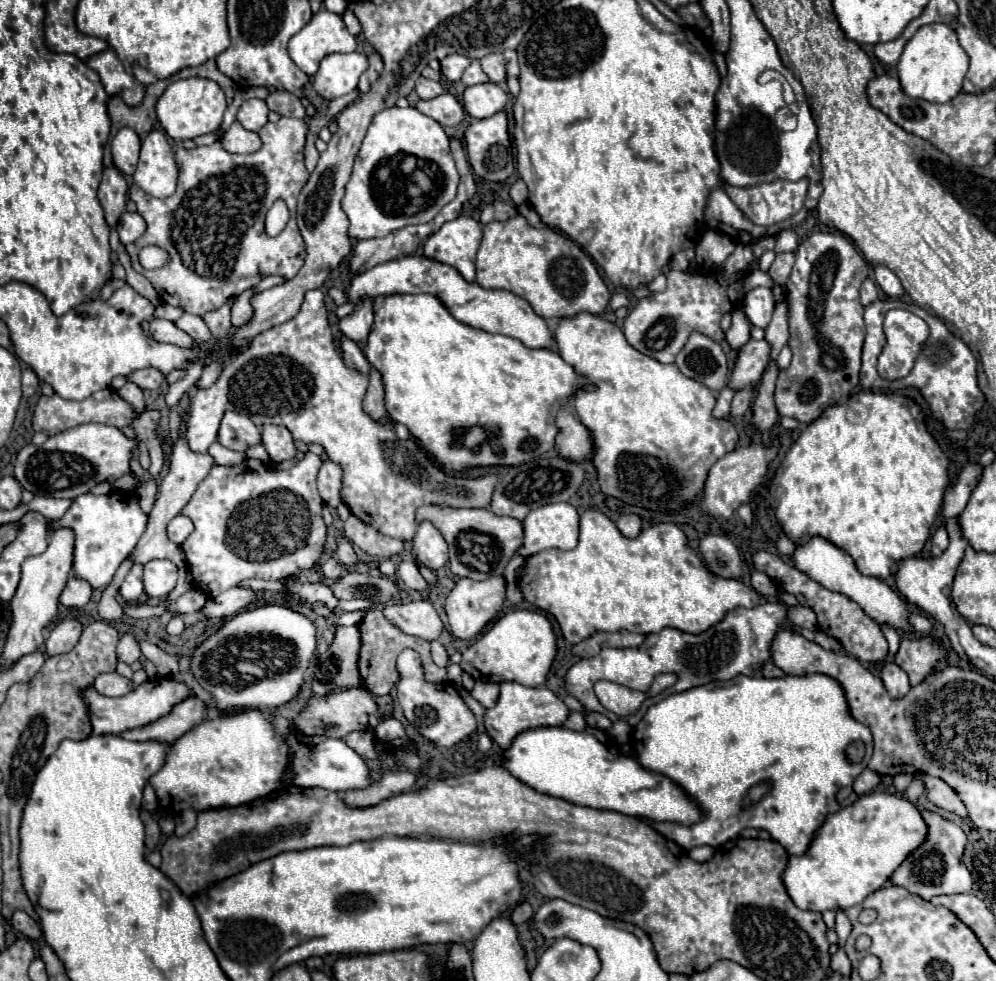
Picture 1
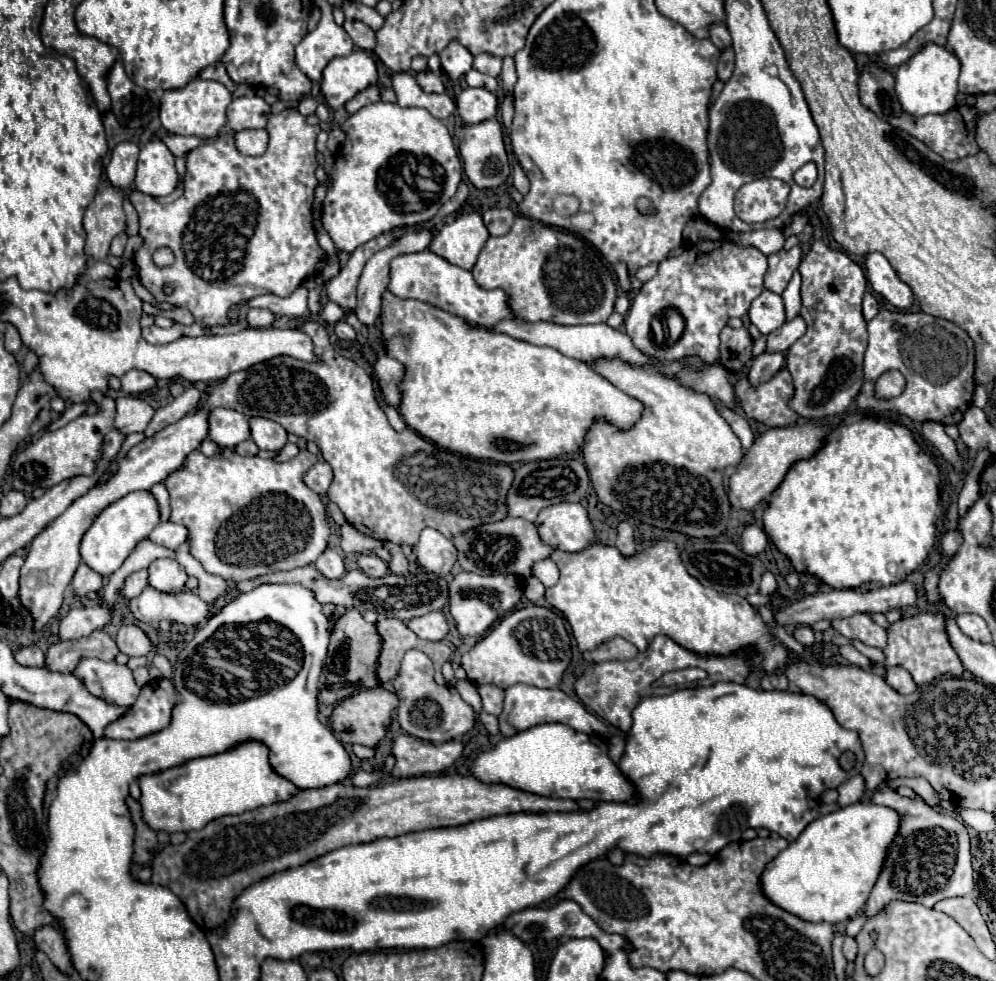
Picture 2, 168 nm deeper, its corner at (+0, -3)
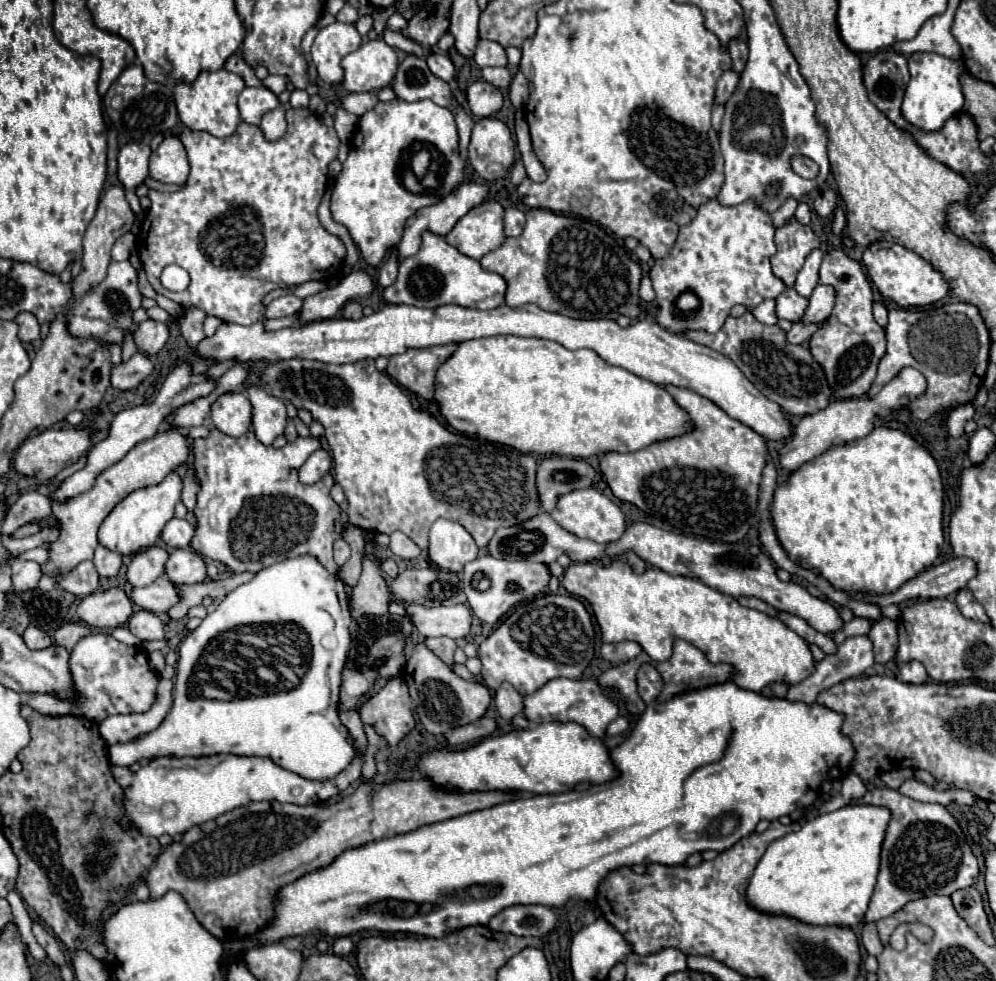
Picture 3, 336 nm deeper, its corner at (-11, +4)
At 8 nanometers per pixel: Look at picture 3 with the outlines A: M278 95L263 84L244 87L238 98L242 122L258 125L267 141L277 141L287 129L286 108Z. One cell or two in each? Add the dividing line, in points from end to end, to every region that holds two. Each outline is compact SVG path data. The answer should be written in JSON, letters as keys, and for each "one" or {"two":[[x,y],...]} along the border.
{"A":{"two":[[285,110],[283,108],[269,110],[260,119],[258,125]]}}

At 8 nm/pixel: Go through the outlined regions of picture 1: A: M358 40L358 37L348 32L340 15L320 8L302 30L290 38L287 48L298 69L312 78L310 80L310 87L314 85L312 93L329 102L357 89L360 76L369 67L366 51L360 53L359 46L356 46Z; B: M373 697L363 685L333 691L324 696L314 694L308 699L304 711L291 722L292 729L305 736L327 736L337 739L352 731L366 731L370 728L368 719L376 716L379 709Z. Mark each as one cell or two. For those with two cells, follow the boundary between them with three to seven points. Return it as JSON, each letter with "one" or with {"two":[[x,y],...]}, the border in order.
{"A":{"two":[[357,50],[327,54],[318,63],[317,71],[312,78]]},"B":"one"}

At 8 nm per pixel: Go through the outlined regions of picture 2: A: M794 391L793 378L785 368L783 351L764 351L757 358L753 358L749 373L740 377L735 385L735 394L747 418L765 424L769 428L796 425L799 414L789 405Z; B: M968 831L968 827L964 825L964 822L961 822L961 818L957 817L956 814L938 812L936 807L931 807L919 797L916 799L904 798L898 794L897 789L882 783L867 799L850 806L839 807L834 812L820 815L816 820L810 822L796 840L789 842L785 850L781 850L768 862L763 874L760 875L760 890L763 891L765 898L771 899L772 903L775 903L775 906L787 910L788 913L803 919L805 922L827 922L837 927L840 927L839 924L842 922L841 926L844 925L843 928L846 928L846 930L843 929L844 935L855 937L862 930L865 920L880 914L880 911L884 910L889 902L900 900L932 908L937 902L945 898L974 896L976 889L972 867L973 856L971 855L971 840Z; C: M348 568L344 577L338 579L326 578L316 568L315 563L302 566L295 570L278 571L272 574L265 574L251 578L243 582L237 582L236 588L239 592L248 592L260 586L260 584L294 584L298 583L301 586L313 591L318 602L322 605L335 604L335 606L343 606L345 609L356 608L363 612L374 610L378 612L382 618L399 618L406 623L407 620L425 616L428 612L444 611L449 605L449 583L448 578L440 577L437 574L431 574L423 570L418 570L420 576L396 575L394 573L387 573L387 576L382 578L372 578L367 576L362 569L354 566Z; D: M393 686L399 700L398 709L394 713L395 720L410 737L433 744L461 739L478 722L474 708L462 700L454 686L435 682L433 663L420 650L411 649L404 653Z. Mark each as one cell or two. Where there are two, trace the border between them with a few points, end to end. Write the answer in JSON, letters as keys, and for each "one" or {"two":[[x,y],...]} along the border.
{"A":{"two":[[784,367],[781,367],[765,381],[757,385],[751,383],[747,375]]},"B":{"two":[[866,799],[890,807],[899,816],[899,826],[887,847],[863,908],[843,924]]},"C":"one","D":"one"}

